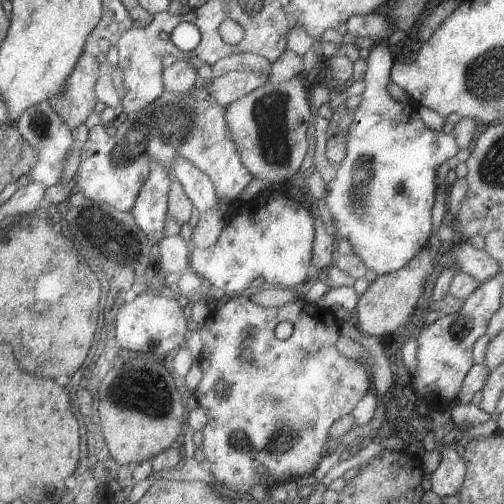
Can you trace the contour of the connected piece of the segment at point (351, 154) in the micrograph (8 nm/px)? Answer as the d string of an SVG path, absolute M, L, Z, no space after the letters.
M379 11L353 15L346 20L347 32L354 36L369 36L374 45L366 57L364 91L359 106L352 111L352 123L346 140L345 158L336 166L336 175L326 184L326 194L319 206L329 209L333 224L331 234L336 243L347 241L353 253L367 269L377 275L396 271L409 263L422 249L431 234L431 206L435 196L435 167L455 156L457 143L450 133L431 131L423 125L413 103L400 103L387 94L387 82L393 62L386 41L392 34L388 18Z

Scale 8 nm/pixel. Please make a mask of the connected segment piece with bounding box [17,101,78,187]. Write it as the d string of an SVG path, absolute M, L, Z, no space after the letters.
M50 101L30 106L19 118L17 125L21 134L39 151L39 160L29 174L31 181L42 182L48 187L58 185L63 176L67 152L69 152L69 148L73 149L78 145L72 128L61 118Z

